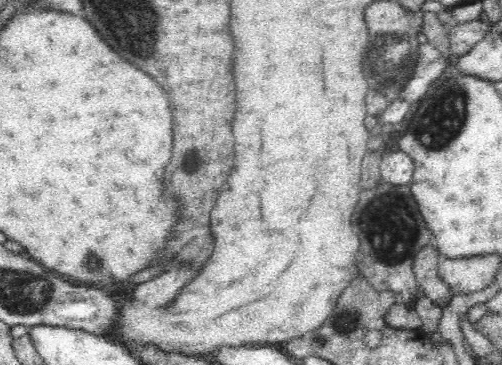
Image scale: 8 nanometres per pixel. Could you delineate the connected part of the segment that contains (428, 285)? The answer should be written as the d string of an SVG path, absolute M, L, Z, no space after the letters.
M429 244L416 253L412 262L412 272L415 274L420 295L443 309L449 305L453 294L439 277L438 262L437 249Z

